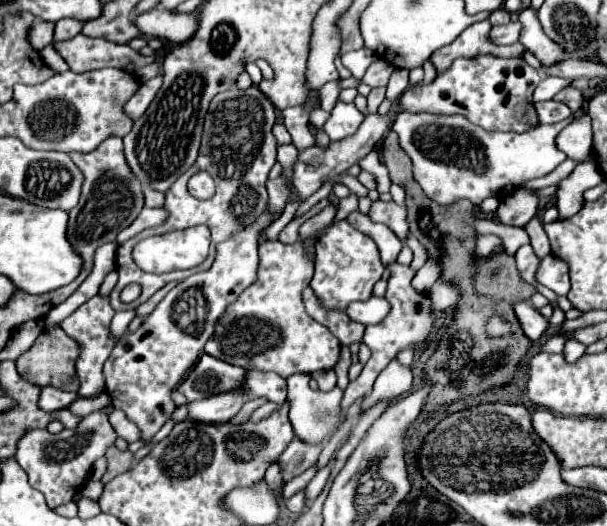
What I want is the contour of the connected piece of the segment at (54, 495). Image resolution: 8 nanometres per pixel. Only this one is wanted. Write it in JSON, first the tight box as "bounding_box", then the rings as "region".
{"bounding_box":[16,411,118,509],"region":[[[96,411],[86,415],[76,425],[76,429],[64,429],[58,435],[50,435],[46,429],[28,431],[18,443],[16,461],[20,461],[20,467],[28,473],[30,485],[38,489],[44,495],[48,507],[54,509],[72,501],[72,497],[80,491],[80,485],[84,485],[84,481],[88,479],[94,461],[104,457],[108,447],[112,447],[116,439],[118,435],[114,435],[114,429],[108,421],[108,413]]]}

